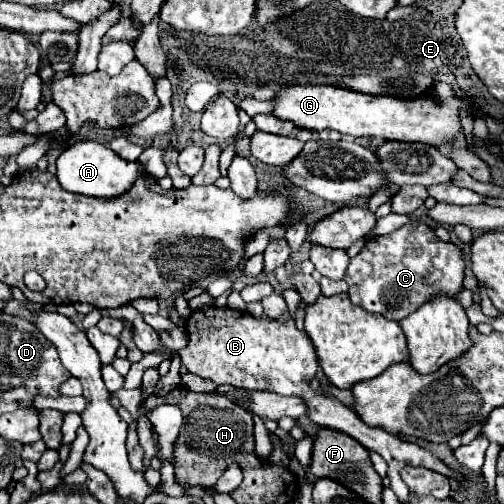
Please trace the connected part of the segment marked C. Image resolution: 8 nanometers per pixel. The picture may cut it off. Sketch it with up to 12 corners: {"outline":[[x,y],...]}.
{"outline":[[414,221],[366,241],[344,281],[392,321],[458,293],[464,253]]}

